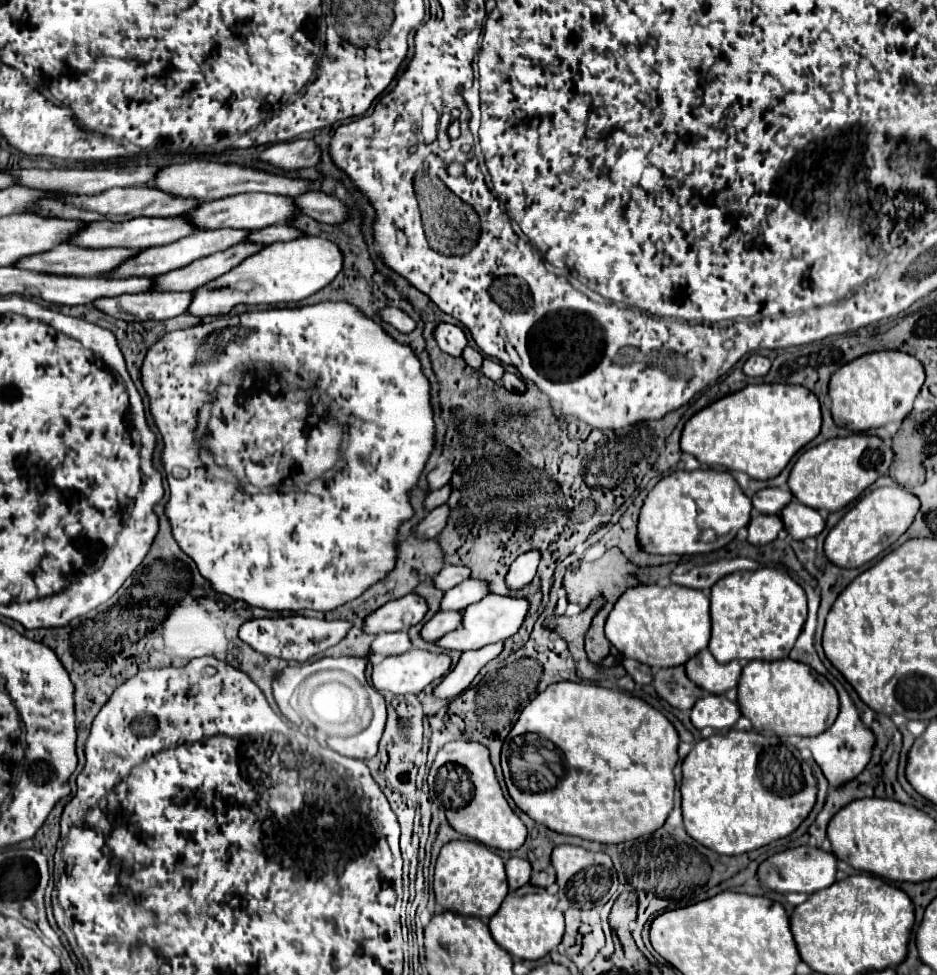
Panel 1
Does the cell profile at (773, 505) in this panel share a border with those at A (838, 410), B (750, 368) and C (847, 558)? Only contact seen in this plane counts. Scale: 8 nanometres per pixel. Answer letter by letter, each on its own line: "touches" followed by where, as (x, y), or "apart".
A: apart
B: apart
C: apart

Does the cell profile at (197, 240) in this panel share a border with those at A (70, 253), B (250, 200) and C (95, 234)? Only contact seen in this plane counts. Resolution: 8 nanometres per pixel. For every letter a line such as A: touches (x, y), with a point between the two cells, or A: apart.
A: touches (120, 264)
B: touches (224, 227)
C: touches (167, 243)

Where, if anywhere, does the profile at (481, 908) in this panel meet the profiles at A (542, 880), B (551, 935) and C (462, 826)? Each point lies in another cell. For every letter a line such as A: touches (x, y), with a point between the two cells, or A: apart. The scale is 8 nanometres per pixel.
A: apart
B: touches (499, 907)
C: touches (479, 842)

